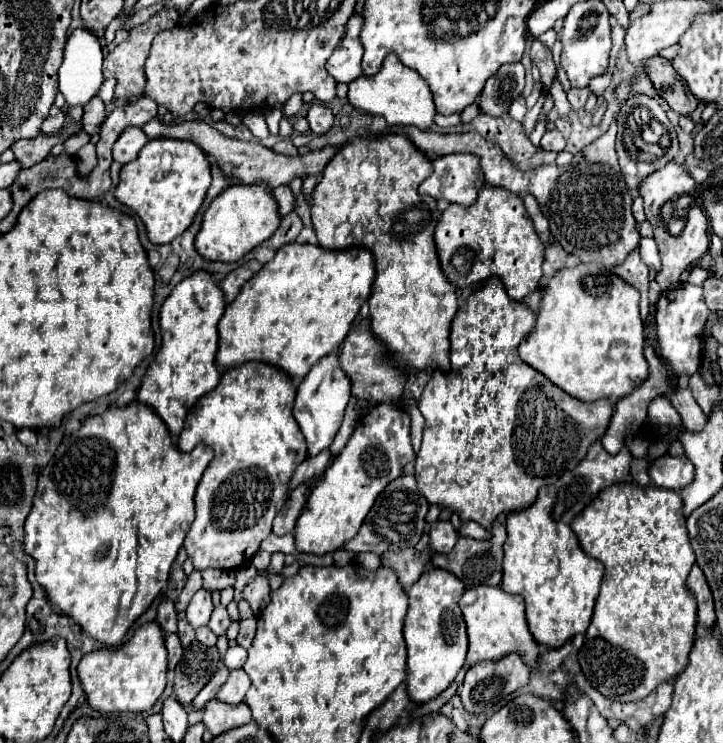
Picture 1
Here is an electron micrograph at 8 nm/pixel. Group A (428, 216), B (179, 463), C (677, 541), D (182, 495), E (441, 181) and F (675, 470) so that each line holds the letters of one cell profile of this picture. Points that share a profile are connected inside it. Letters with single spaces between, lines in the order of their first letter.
A
B D
C
E
F

